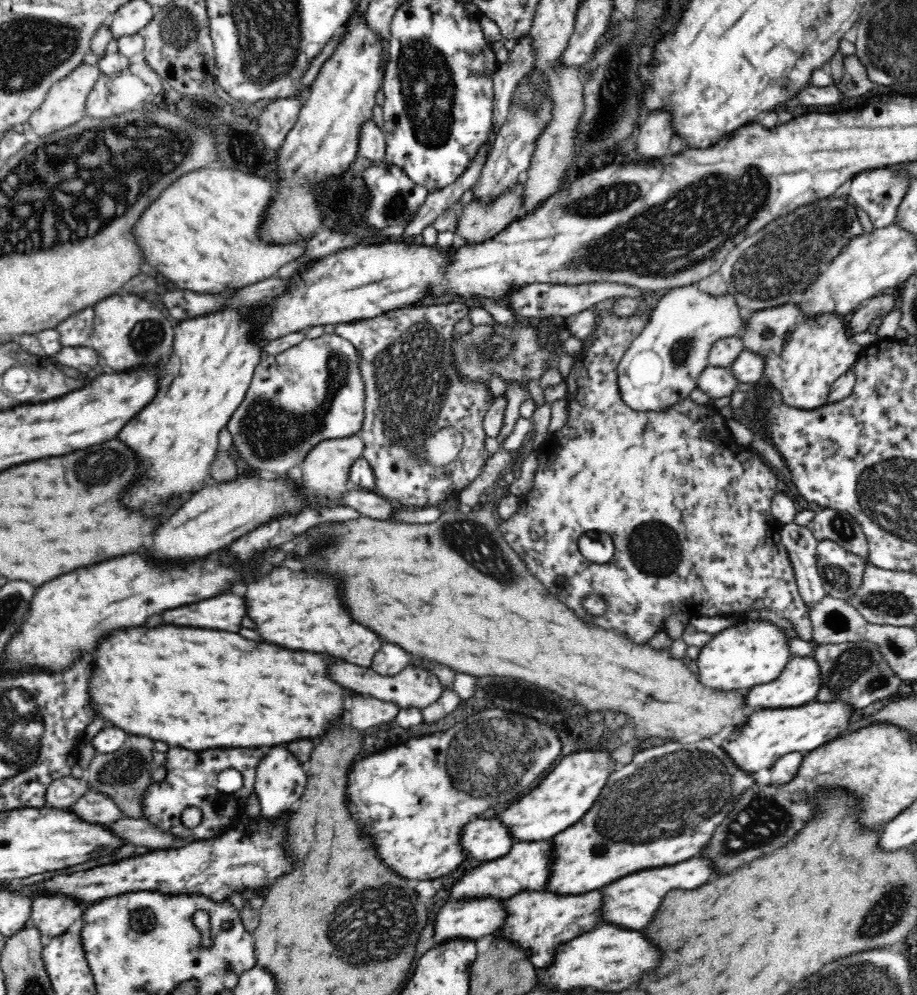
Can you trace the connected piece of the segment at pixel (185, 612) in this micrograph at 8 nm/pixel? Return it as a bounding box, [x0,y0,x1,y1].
[162,594,248,632]

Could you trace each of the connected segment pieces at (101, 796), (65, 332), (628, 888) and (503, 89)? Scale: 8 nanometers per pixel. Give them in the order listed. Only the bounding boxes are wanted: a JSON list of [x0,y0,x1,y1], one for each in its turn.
[[70,788,124,824],[55,307,93,347],[602,856,716,930],[490,36,534,132]]

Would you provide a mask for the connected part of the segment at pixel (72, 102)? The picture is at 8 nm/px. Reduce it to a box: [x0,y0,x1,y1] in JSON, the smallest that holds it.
[25,65,100,137]

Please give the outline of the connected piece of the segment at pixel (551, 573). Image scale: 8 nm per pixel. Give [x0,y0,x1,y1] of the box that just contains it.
[499,332,813,642]

